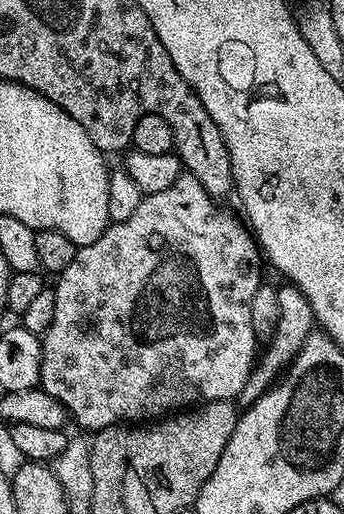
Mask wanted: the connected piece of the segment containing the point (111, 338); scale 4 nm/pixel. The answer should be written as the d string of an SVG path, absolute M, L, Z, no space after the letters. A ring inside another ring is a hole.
M184 172L177 183L173 183L173 187L146 194L129 219L108 224L106 231L93 243L78 246L73 255L73 263L69 263L69 267L58 274L56 281L59 282L54 282L53 285L57 303L53 310L53 323L49 323L47 330L41 334L43 358L39 385L65 406L70 420L76 421L81 428L98 431L120 423L147 423L152 419L198 406L205 401L235 401L241 387L245 387L245 379L249 379L257 360L255 325L251 322L251 300L259 289L261 250L250 228L238 216L235 218L231 213L222 213L215 205L218 205L216 198L211 197L205 187L201 187L193 174ZM86 321L91 324L91 329L79 329L79 325Z

